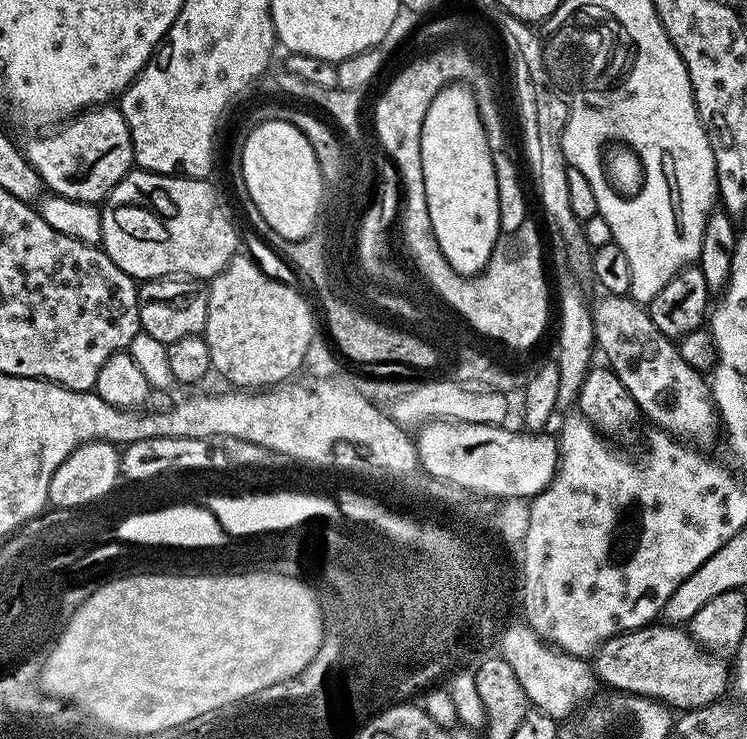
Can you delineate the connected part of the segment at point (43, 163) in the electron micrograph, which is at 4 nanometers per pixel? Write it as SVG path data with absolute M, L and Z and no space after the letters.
M93 106L69 119L63 126L57 127L53 136L40 134L37 140L32 140L28 145L23 145L24 156L38 170L44 180L45 189L49 193L65 196L71 200L81 200L87 204L96 204L103 201L108 193L122 177L133 171L132 139L130 130L126 126L126 118L116 106Z

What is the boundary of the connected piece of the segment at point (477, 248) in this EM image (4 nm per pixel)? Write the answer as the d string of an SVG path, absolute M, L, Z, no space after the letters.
M453 82L447 88L436 93L430 102L430 110L426 110L426 118L419 121L418 124L418 147L422 150L422 162L418 167L422 170L422 178L426 182L426 206L430 206L430 226L432 227L432 236L438 242L438 246L444 255L444 261L448 266L462 277L473 277L479 275L485 266L490 262L492 251L497 240L500 239L502 233L500 230L500 207L498 206L498 182L496 181L496 171L494 170L494 162L490 154L490 146L486 138L486 130L484 123L480 117L480 111L476 105L476 95L472 89L463 82Z

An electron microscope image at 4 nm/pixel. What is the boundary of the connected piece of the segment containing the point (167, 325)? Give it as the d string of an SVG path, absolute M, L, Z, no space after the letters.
M163 276L143 281L138 288L141 329L164 345L178 342L178 338L201 335L208 313L208 289L205 281L187 276Z

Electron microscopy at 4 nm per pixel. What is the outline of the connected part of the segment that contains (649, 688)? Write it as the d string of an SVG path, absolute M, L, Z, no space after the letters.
M658 625L620 633L600 645L592 658L597 679L609 689L650 697L682 712L719 701L730 686L729 665L715 653L702 649L683 627Z

